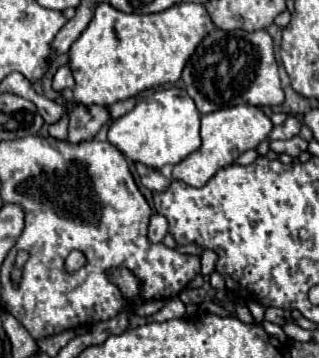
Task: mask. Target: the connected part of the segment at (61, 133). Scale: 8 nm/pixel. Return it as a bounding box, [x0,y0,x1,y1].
[50,113,68,139]

